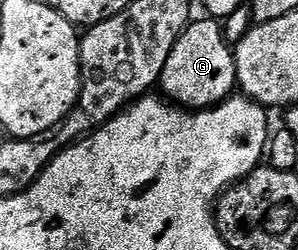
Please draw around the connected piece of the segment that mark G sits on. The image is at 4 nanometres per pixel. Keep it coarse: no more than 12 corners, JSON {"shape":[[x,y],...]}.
{"shape":[[193,20],[158,83],[190,111],[233,97],[236,56],[219,21]]}

